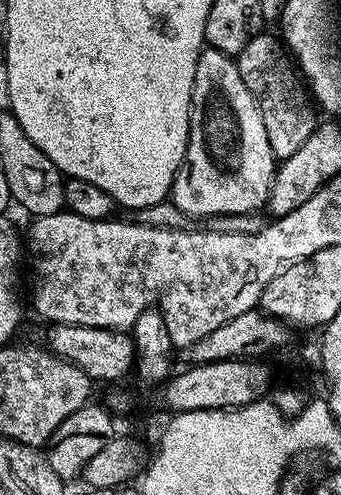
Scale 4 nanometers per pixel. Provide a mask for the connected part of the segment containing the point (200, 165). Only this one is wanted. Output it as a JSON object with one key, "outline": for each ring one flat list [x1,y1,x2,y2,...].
{"outline":[[204,49,199,55,193,76,191,123,185,156,179,171,175,173,169,201,191,220,206,220,230,214,254,214,266,207,276,169,277,159,269,144,269,132,265,132,265,120,253,92,249,92,249,88,245,88,245,80,241,80,235,58,219,50]]}

